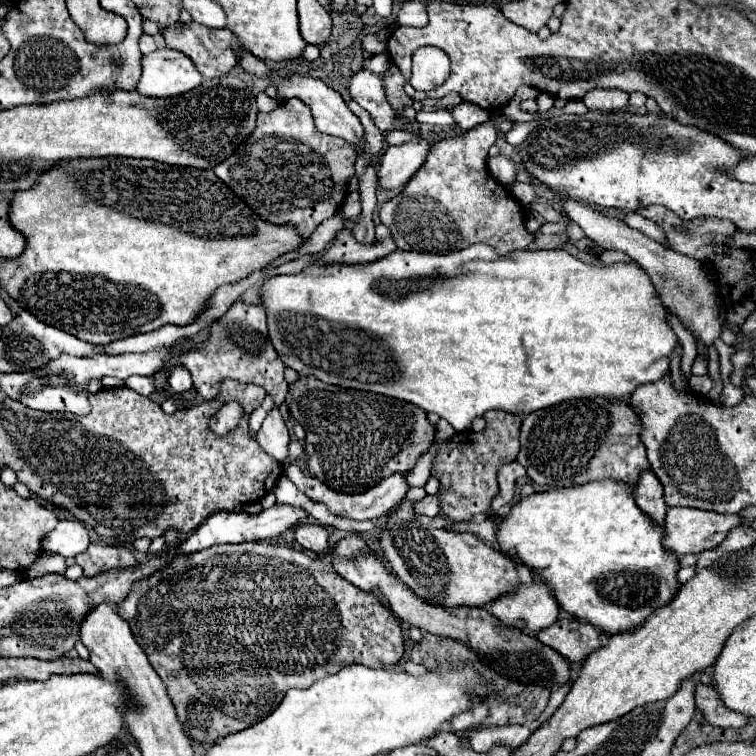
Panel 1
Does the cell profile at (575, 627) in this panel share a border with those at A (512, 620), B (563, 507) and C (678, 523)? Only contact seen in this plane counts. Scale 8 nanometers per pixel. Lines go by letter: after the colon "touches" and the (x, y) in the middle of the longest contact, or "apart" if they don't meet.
A: touches (545, 628)
B: touches (589, 623)
C: apart

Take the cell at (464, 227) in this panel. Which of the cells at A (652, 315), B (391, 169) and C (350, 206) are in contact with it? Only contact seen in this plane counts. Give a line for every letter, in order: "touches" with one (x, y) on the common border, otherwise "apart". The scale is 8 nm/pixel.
A: touches (464, 248)
B: touches (421, 166)
C: apart

